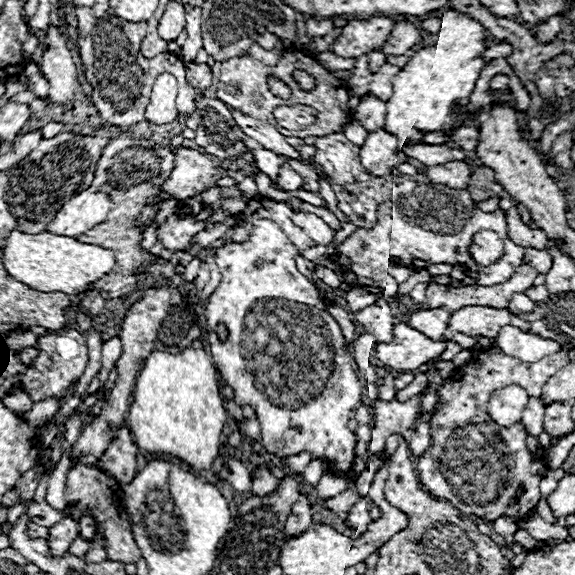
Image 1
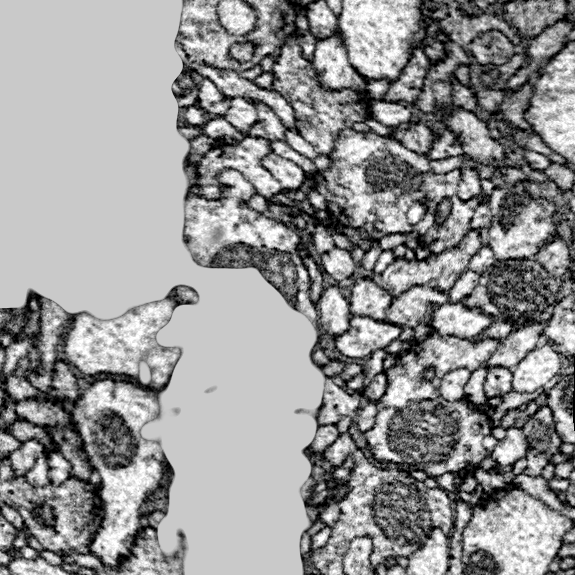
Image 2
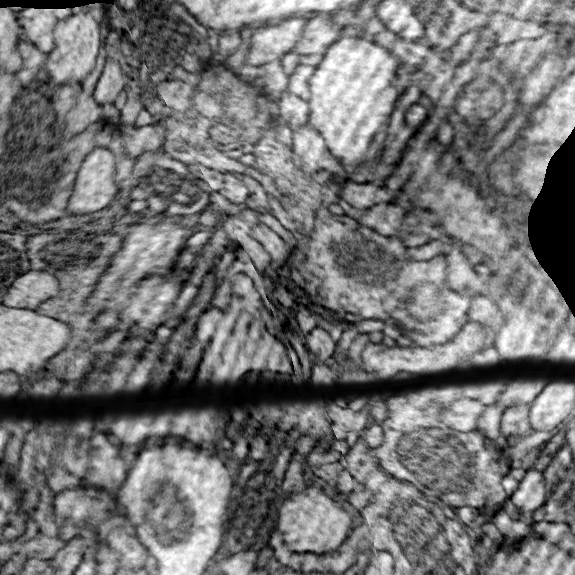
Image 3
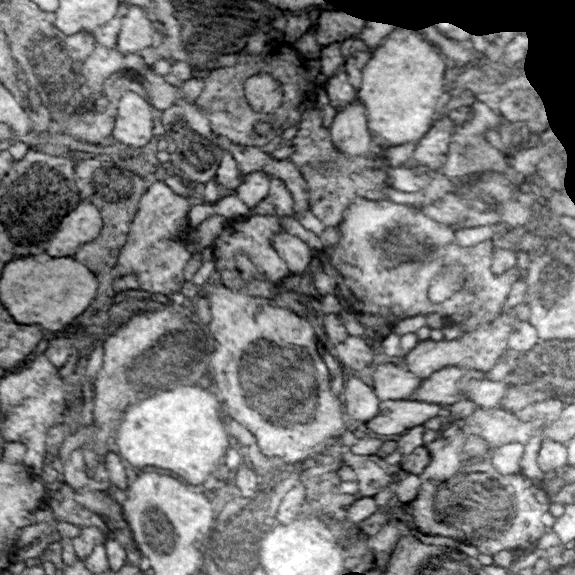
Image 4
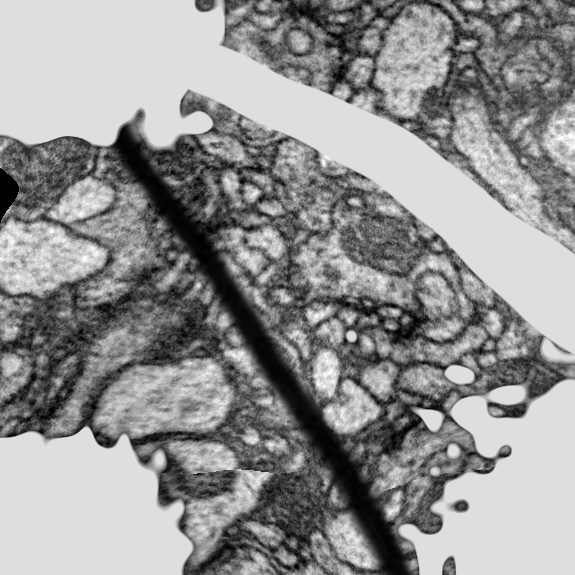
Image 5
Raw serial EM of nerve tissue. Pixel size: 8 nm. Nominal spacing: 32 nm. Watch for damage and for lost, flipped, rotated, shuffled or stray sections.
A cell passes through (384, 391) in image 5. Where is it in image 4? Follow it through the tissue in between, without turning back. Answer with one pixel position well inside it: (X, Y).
(392, 382)

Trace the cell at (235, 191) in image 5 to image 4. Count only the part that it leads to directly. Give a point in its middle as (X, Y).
(227, 175)

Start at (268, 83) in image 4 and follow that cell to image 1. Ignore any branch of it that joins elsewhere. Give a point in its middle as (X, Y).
(281, 90)

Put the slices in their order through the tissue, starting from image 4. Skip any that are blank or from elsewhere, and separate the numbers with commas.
4, 2, 3, 1, 5

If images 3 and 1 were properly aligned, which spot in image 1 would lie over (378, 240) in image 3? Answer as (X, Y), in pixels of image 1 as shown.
(450, 193)

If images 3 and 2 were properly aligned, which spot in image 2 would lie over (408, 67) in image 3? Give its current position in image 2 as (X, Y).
(430, 4)

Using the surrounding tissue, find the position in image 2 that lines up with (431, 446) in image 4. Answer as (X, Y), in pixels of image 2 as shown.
(389, 373)

